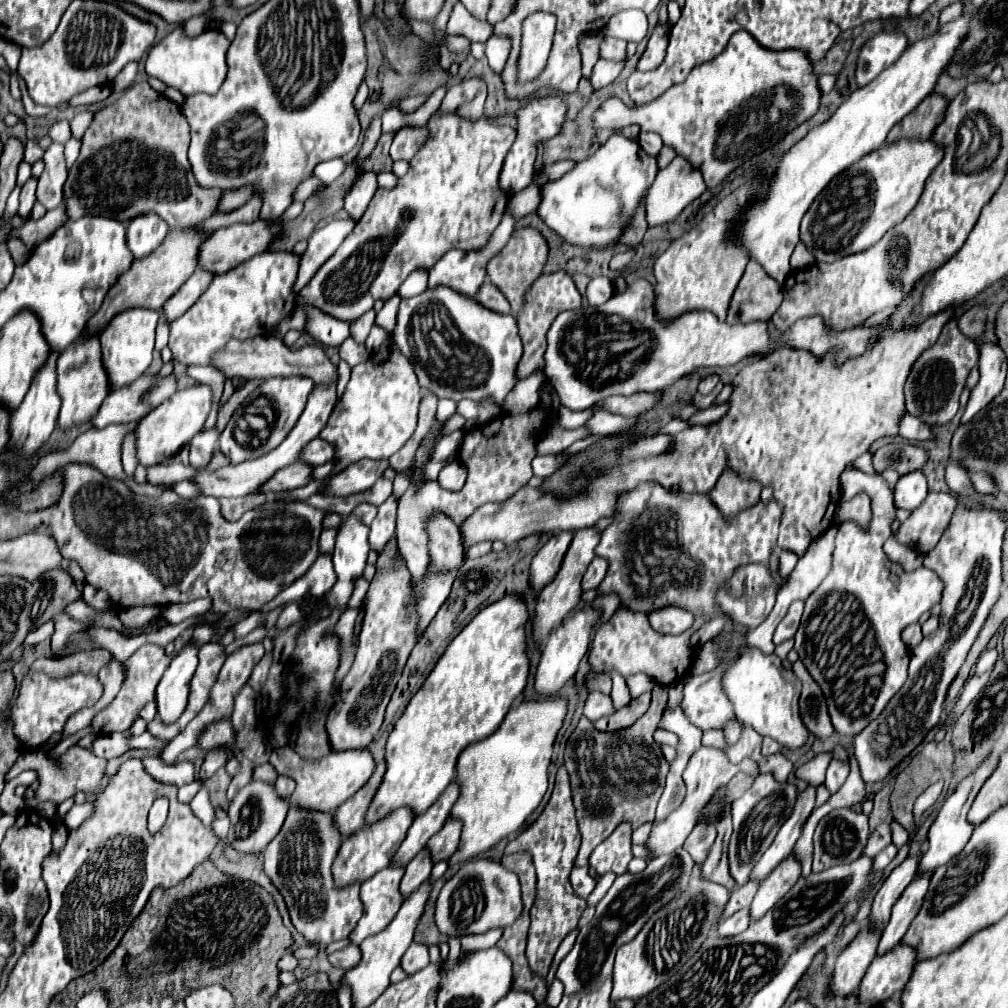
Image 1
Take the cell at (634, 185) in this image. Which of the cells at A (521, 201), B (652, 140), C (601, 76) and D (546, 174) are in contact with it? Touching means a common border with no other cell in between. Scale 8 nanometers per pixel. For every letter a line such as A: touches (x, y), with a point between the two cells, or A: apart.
A: touches (540, 199)
B: touches (643, 149)
C: apart
D: touches (558, 178)

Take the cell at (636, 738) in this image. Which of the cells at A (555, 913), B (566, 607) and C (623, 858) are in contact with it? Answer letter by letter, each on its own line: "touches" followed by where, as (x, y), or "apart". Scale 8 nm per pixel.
A: touches (574, 812)
B: apart
C: touches (608, 836)

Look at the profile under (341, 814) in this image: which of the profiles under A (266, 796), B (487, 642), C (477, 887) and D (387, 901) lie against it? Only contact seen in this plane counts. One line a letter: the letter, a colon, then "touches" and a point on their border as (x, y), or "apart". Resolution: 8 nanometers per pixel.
A: apart
B: touches (377, 789)
C: apart
D: apart

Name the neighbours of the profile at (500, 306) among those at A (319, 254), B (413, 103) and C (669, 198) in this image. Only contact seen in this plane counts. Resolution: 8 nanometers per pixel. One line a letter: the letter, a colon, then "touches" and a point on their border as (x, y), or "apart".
A: apart
B: apart
C: apart

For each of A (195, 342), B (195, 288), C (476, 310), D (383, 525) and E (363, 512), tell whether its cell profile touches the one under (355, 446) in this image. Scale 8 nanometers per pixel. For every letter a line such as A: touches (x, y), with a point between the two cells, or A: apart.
A: apart
B: apart
C: touches (409, 362)
D: apart
E: apart

